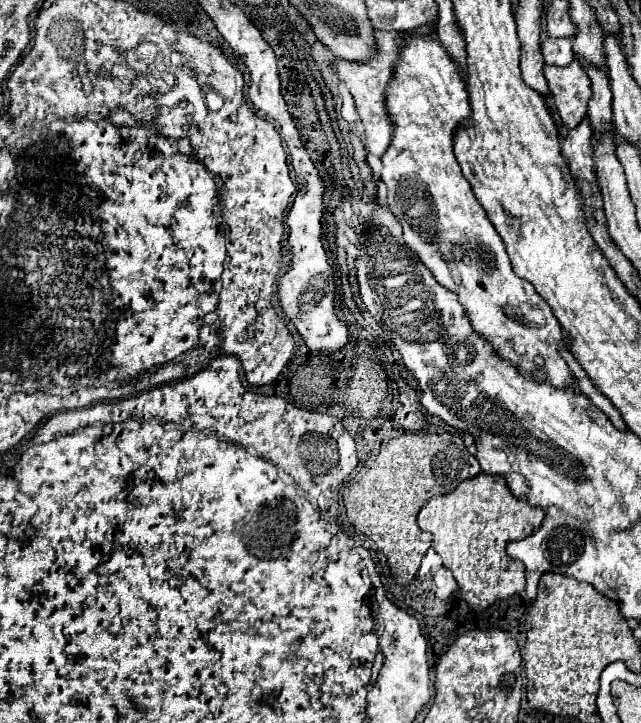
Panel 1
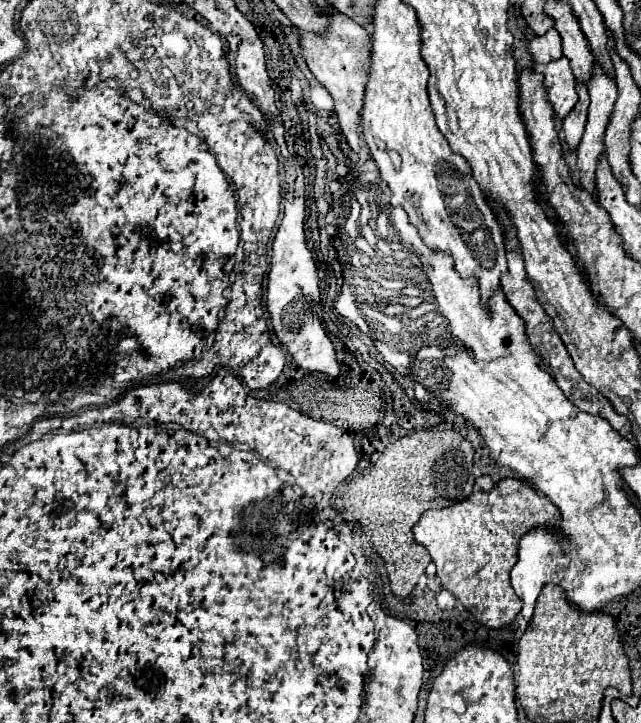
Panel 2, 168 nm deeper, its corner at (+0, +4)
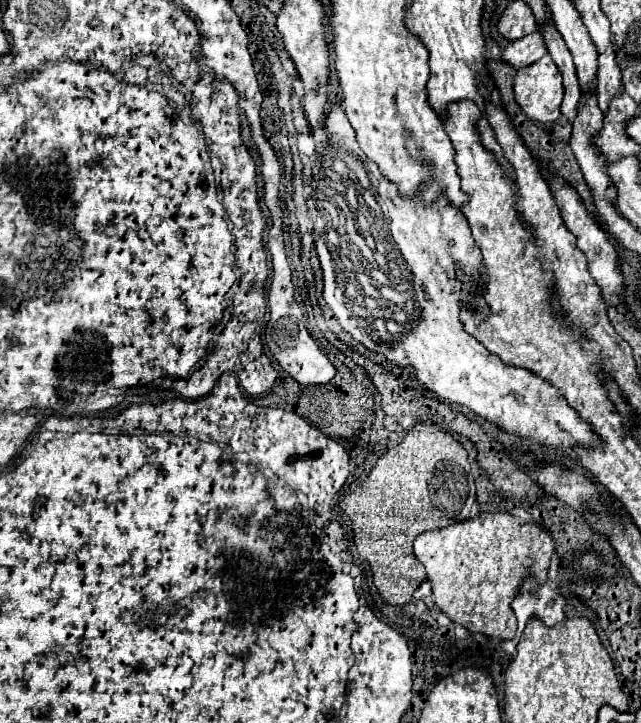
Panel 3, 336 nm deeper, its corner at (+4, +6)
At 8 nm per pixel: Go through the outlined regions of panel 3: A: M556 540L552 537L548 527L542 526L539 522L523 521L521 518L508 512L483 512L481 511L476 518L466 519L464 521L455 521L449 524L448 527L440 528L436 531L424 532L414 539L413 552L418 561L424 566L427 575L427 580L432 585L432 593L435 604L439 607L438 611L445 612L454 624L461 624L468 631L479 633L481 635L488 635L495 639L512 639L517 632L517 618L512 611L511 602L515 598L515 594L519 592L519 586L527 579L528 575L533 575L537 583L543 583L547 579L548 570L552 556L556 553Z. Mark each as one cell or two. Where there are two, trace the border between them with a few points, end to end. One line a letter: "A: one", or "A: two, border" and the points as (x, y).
A: one

